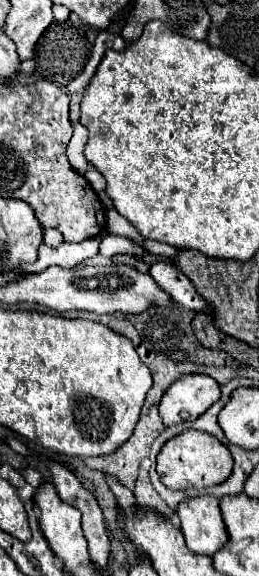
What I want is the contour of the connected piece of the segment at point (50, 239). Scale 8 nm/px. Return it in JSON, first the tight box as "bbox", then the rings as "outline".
{"bbox":[43,229,63,247],"outline":[[[43,229],[43,243],[49,247],[59,247],[63,243],[63,237],[57,229]]]}

